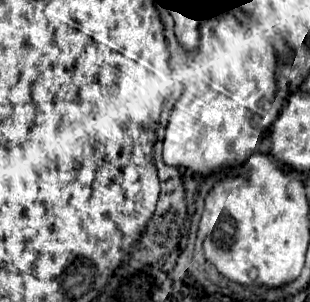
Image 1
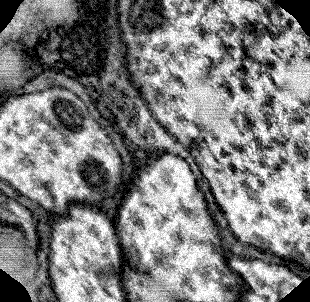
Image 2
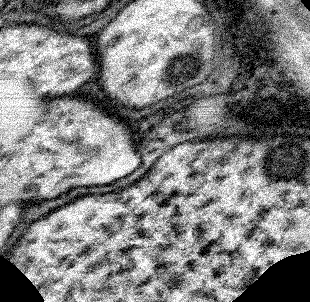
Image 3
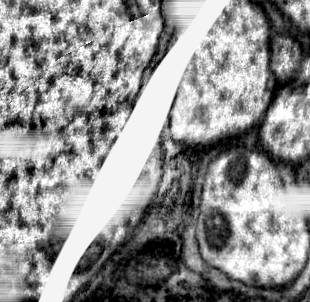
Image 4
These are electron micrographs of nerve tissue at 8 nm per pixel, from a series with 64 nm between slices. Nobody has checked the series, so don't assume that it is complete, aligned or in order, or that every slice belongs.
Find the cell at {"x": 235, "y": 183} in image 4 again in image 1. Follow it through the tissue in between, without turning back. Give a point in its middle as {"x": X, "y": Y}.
{"x": 257, "y": 231}

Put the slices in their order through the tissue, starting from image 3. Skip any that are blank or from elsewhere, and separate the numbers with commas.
3, 1, 4, 2

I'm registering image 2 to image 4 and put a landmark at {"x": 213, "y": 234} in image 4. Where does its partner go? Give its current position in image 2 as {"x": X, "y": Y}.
{"x": 73, "y": 114}

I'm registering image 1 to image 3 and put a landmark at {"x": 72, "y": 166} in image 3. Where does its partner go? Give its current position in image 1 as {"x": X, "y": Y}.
{"x": 203, "y": 103}

